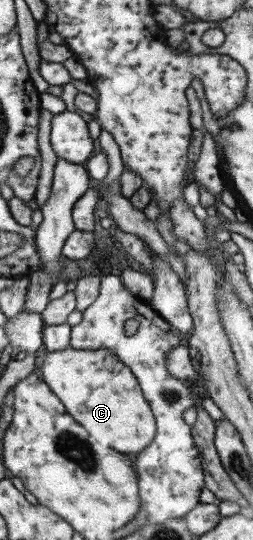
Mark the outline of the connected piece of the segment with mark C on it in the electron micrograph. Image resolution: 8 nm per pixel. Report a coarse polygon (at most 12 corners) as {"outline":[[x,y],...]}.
{"outline":[[112,351],[46,352],[42,382],[88,435],[133,457],[153,413]]}

